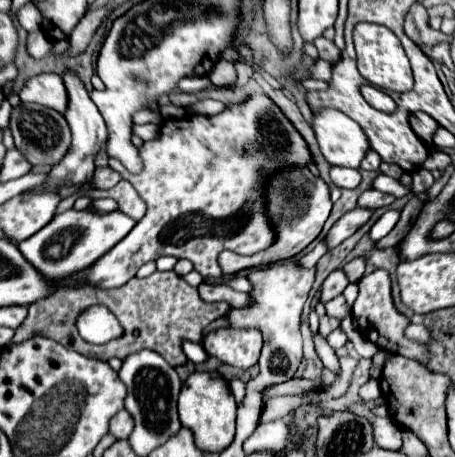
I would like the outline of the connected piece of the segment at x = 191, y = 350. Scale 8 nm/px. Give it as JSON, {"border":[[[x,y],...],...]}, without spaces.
{"border":[[[184,342],[184,344],[182,344],[182,348],[184,348],[184,352],[186,352],[188,360],[190,360],[190,362],[194,362],[194,364],[200,364],[200,362],[206,362],[206,360],[208,360],[208,354],[206,354],[206,350],[204,350],[200,344]]]}

